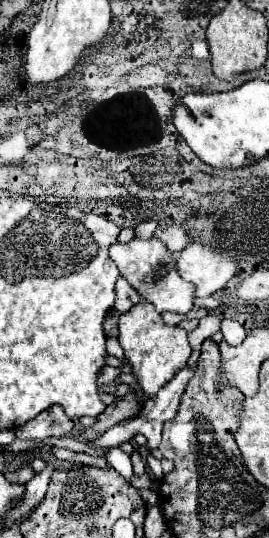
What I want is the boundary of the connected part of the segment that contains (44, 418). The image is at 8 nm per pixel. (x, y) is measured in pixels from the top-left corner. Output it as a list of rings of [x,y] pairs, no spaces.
[[[52,405],[48,411],[42,411],[32,421],[16,429],[18,439],[46,439],[46,437],[64,437],[64,409]]]

